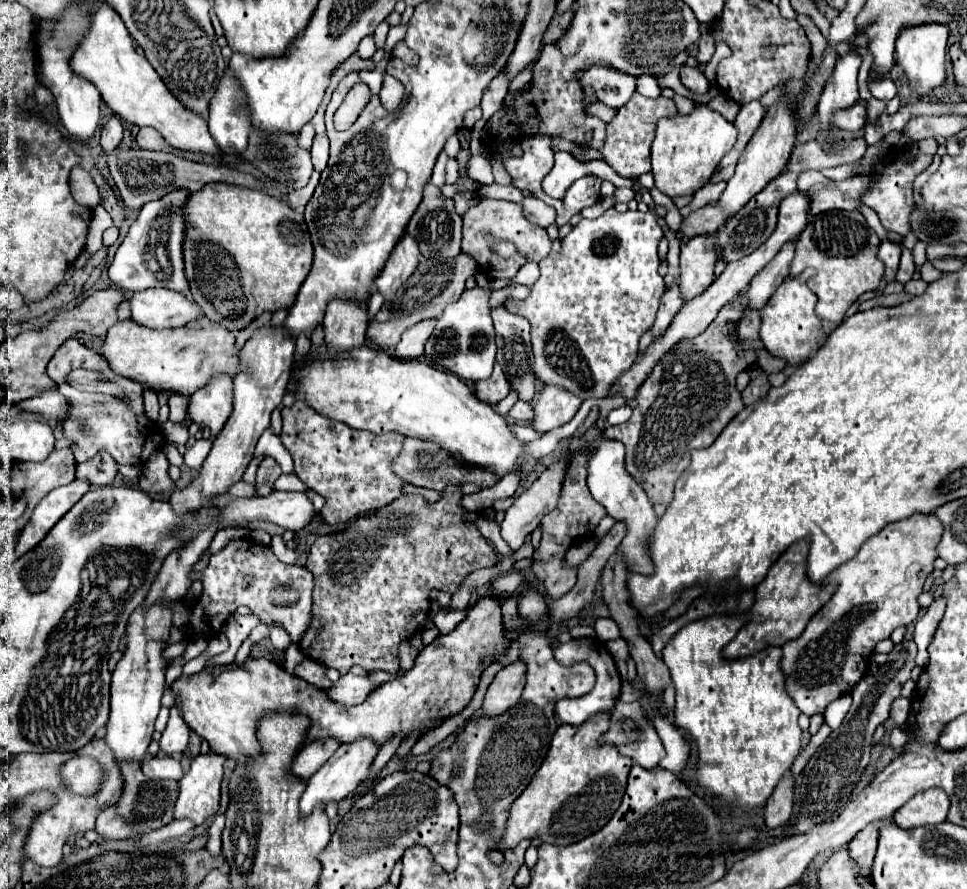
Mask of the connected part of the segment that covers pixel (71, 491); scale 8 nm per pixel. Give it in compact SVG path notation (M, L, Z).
M75 479L69 485L63 485L55 491L51 491L35 509L31 521L23 527L17 547L15 547L15 557L21 557L23 553L31 551L49 531L51 527L89 491L89 481L79 481Z

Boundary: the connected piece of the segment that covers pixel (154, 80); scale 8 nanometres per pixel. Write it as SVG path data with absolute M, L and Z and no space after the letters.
M103 3L101 9L93 13L87 37L83 39L83 43L71 59L71 69L77 75L93 81L103 101L123 121L131 121L139 127L157 129L175 149L197 151L213 157L223 155L223 151L215 145L213 137L207 131L207 121L197 113L191 113L191 109L183 109L183 105L175 101L175 95L169 93L169 89L149 65L149 61L135 53L133 39L125 23L117 15L117 11L107 3Z

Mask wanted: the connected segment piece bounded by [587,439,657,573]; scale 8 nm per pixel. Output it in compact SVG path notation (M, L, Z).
M599 439L599 449L591 457L587 471L589 471L587 483L589 483L591 495L595 497L595 501L599 501L611 517L627 525L627 537L619 545L627 571L635 569L635 573L651 573L651 561L647 561L647 549L643 549L643 541L651 537L651 529L655 529L657 515L645 491L635 483L635 479L625 469L625 447L617 441Z

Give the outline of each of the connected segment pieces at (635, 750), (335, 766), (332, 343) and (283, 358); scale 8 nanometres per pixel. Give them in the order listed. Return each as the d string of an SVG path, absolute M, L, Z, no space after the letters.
M617 701L611 715L611 727L603 739L607 743L613 743L623 755L631 757L645 769L657 767L657 763L665 757L663 743L639 701Z
M355 741L350 744L342 744L331 759L309 779L307 789L301 797L301 813L309 815L313 811L313 807L321 801L321 803L329 803L329 801L341 801L347 795L351 795L355 791L355 787L367 779L369 769L375 761L379 753L379 745L371 745L371 741Z
M331 301L323 319L327 347L349 351L365 345L367 323L367 301L363 301L363 305L355 305L355 301Z
M271 323L257 329L251 339L245 343L243 351L239 353L243 363L249 367L251 373L239 373L235 383L235 403L233 413L217 439L213 441L213 449L207 455L201 473L185 487L171 493L171 507L177 513L195 513L195 509L203 509L203 505L215 505L215 497L229 491L231 485L241 481L249 461L253 459L253 451L257 445L259 435L269 427L271 411L281 403L287 381L293 369L293 353L295 353L295 339L283 333L283 325L273 327Z

